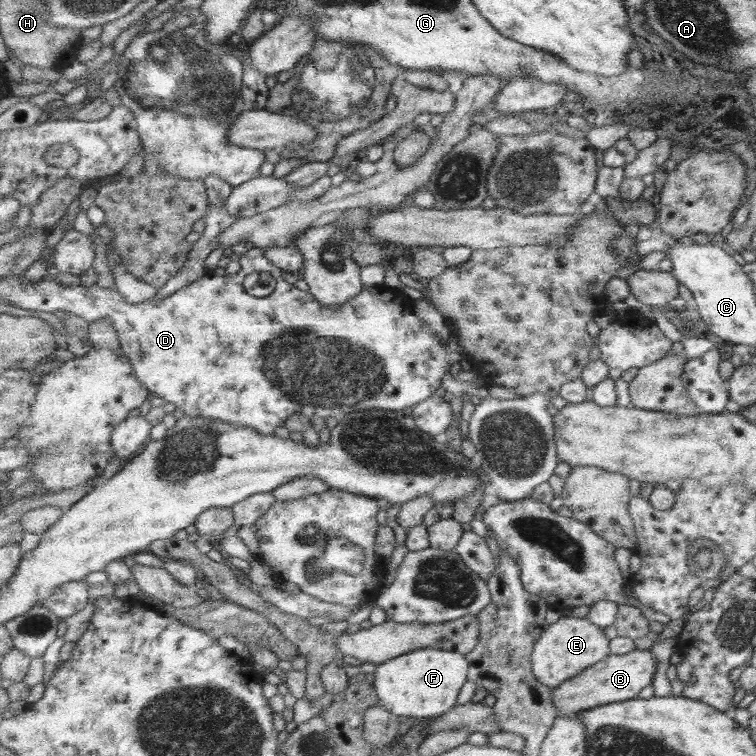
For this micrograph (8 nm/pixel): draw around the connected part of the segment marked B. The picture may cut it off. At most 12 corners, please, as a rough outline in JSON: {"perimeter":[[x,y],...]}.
{"perimeter":[[650,649],[611,654],[553,689],[561,716],[635,699]]}

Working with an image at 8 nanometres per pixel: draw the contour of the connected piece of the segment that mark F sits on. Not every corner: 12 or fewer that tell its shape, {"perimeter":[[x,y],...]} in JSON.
{"perimeter":[[415,650],[377,666],[393,714],[435,719],[457,705],[469,660]]}

